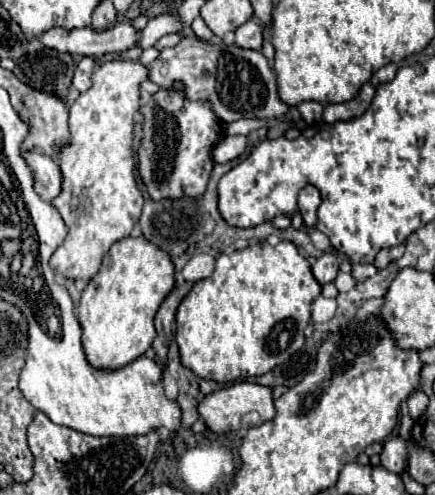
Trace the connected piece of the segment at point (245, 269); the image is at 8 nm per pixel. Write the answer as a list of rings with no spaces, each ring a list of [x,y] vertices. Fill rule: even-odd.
[[[281,240],[277,246],[271,246],[269,242],[257,242],[253,246],[247,246],[243,250],[235,250],[235,252],[223,252],[217,256],[217,264],[215,264],[215,272],[209,278],[203,278],[199,282],[195,282],[195,286],[191,288],[191,292],[183,298],[179,310],[177,310],[177,344],[179,344],[179,354],[181,354],[181,362],[193,370],[199,378],[207,378],[207,380],[215,380],[215,382],[233,382],[239,378],[251,378],[251,376],[261,376],[269,370],[273,370],[279,364],[285,364],[297,350],[301,350],[303,342],[305,342],[305,330],[311,324],[311,302],[321,294],[321,284],[315,280],[313,272],[311,272],[311,264],[307,262],[307,258],[303,258],[297,250],[297,246],[289,240]]]

